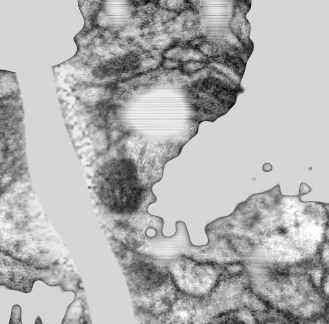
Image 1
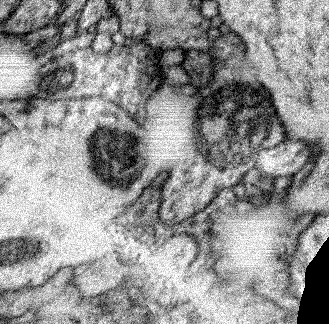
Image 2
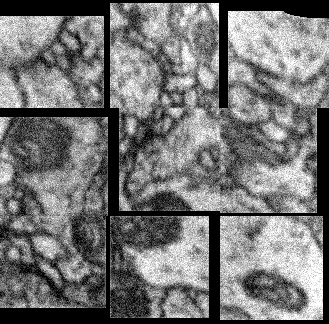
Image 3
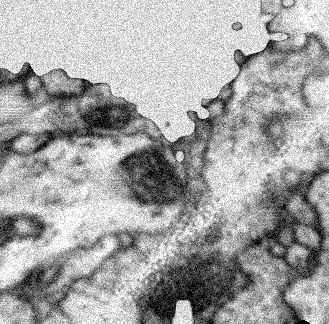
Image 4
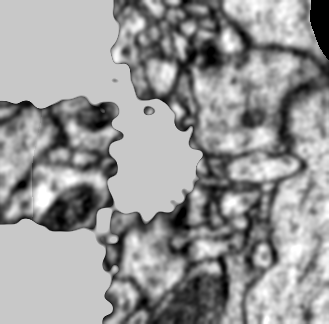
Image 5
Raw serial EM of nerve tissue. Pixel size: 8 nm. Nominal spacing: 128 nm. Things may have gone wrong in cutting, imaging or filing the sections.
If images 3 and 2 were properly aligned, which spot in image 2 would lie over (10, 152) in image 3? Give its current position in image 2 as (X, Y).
(261, 133)

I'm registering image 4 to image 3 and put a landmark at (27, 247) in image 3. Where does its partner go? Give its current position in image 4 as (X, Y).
(281, 257)

